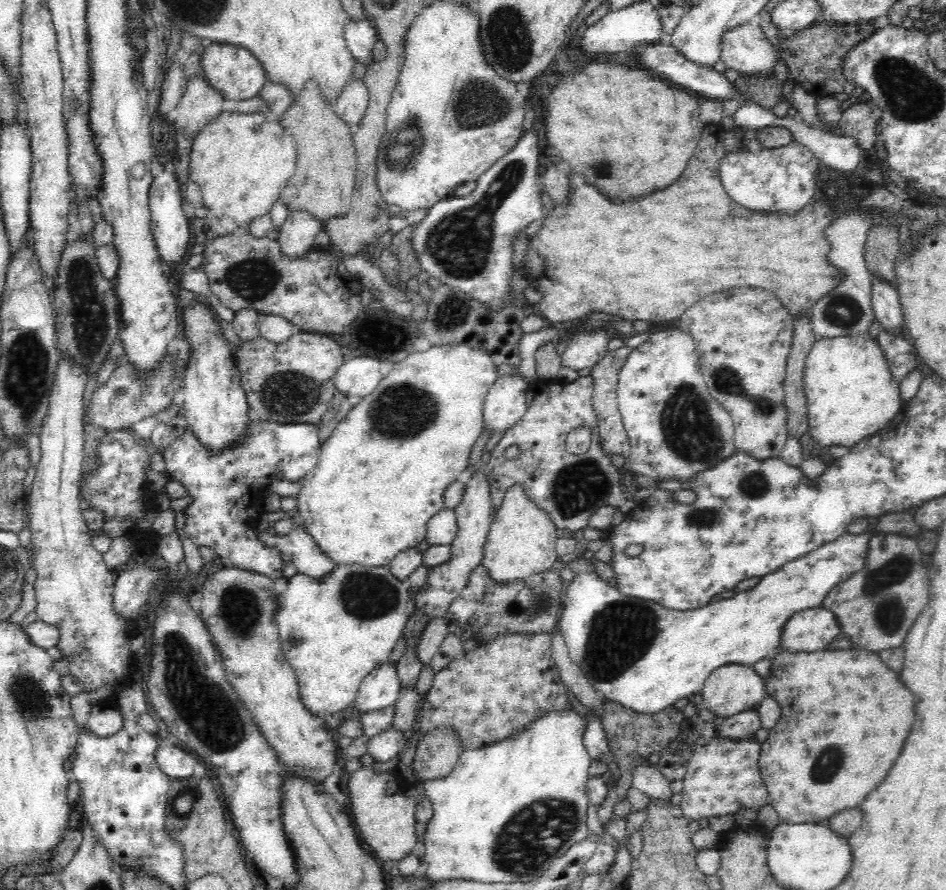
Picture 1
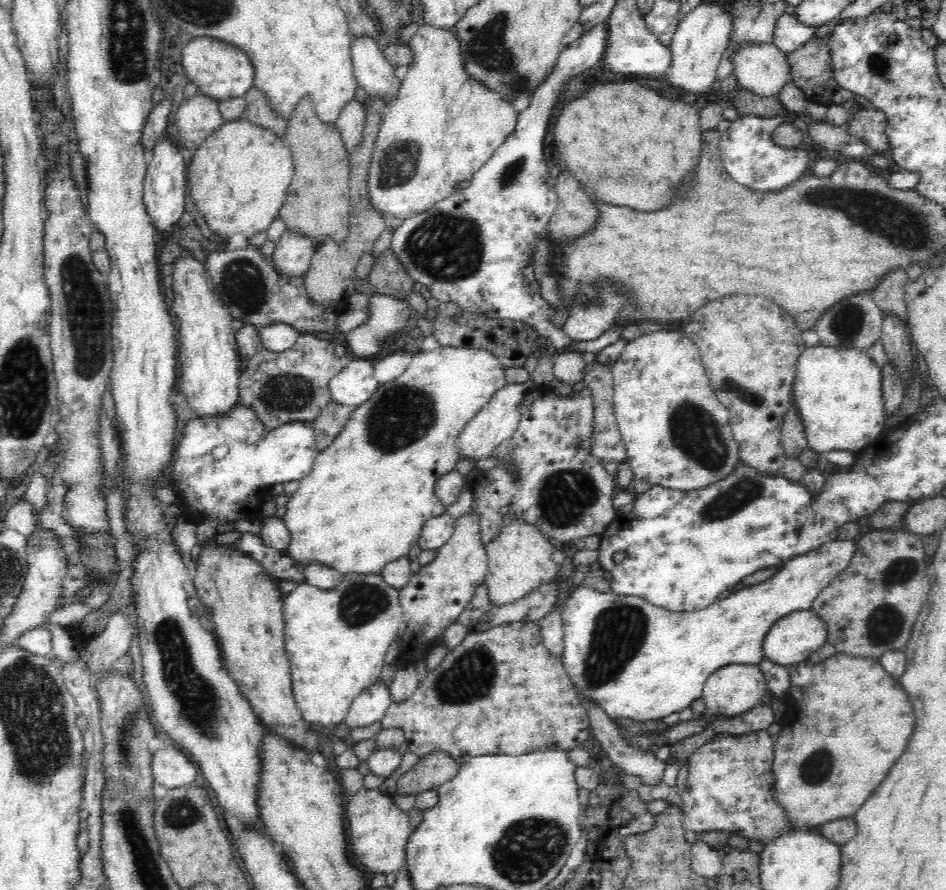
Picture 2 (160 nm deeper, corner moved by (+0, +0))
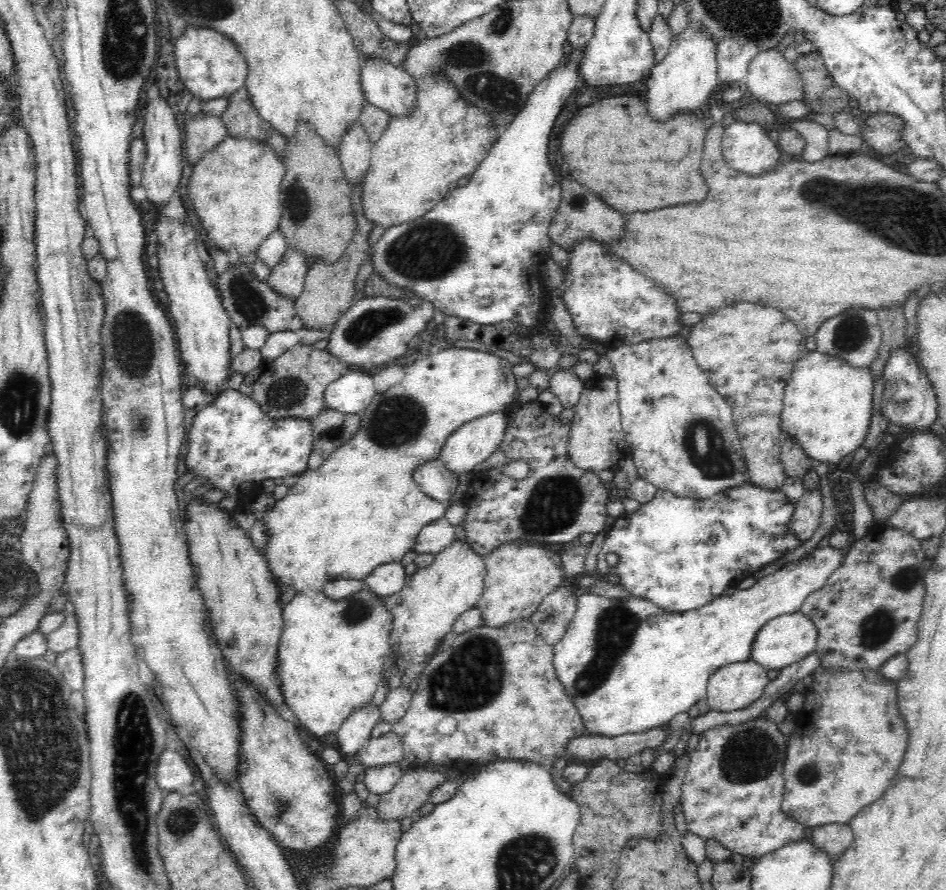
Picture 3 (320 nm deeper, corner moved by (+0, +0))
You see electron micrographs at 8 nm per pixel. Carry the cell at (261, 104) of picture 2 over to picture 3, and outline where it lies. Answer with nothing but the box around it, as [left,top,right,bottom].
[220,86,287,154]

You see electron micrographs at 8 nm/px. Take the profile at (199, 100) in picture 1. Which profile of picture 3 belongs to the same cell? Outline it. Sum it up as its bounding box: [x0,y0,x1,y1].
[183,111,227,165]

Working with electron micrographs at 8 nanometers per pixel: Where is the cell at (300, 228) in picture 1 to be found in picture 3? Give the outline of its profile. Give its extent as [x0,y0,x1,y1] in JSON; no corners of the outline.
[267,248,311,298]

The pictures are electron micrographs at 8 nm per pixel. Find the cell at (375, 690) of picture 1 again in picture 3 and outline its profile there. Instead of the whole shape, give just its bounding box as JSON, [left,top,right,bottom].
[336,702,381,758]

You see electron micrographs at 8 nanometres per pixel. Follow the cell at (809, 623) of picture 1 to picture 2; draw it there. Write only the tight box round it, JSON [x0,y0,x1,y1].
[764,609,828,667]

